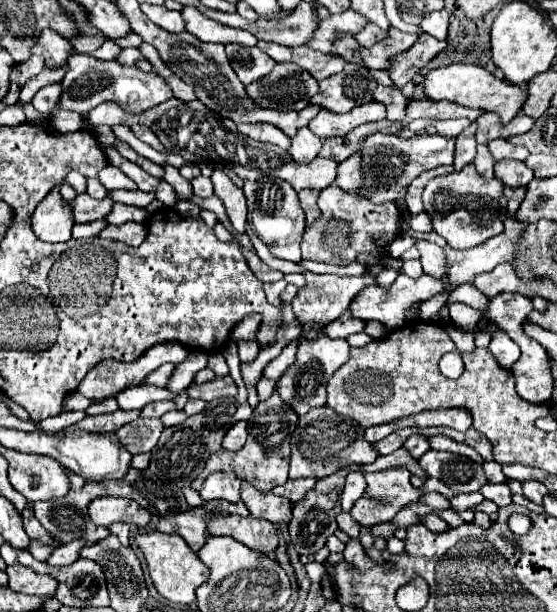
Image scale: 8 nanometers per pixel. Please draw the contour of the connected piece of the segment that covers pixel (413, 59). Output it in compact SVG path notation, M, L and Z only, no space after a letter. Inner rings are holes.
M422 33L420 39L414 43L412 49L408 49L408 51L404 51L402 55L394 57L392 67L388 69L390 75L394 77L394 83L396 83L398 87L410 83L412 77L414 77L420 69L428 67L428 63L430 63L440 51L444 51L444 49L446 49L446 41L438 41L438 39L434 39L432 35Z

